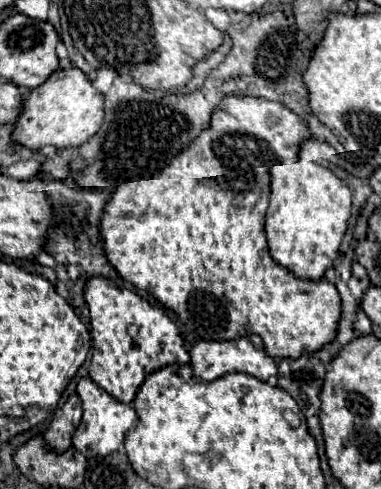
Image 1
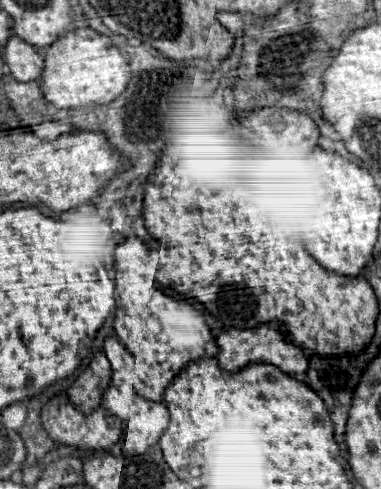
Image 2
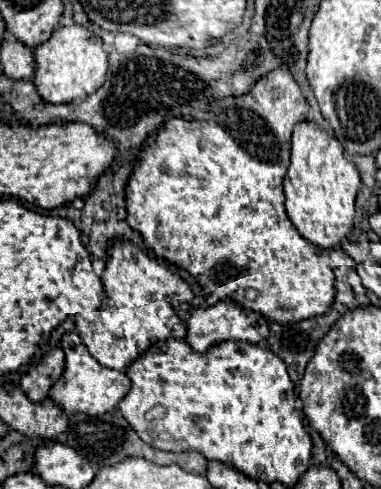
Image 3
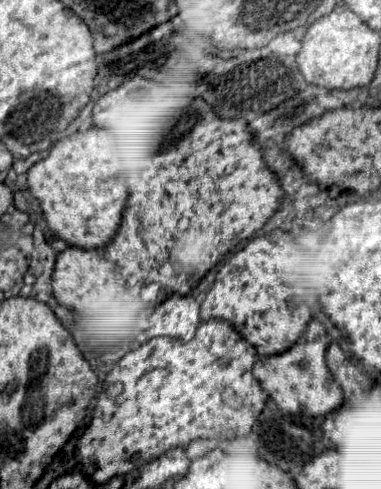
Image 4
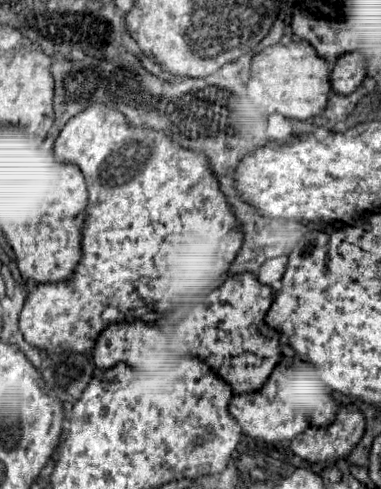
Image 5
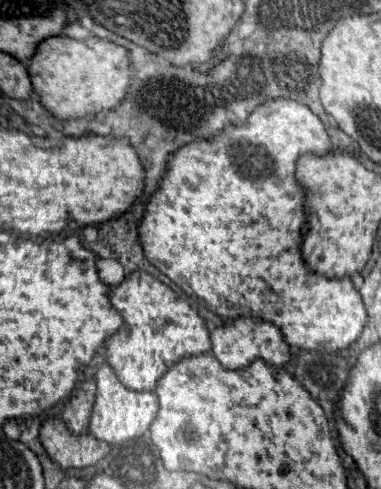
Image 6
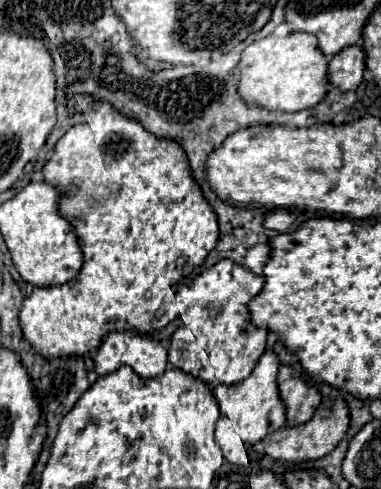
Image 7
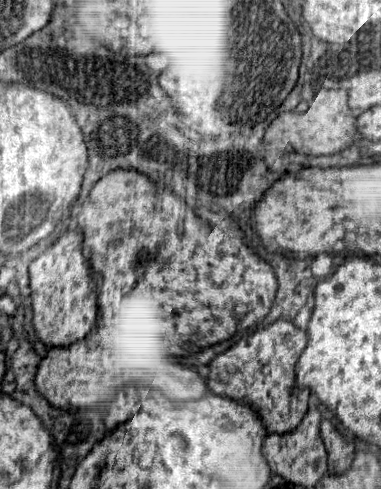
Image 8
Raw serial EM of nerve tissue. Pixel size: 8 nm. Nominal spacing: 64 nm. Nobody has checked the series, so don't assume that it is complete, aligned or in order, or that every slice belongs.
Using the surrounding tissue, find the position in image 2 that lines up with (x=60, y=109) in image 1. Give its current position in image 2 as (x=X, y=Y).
(x=74, y=68)

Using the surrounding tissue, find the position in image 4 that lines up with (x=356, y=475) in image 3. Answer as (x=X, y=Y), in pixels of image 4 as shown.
(x=32, y=486)

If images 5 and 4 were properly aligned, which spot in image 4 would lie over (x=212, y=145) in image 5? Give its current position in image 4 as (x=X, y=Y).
(x=252, y=118)

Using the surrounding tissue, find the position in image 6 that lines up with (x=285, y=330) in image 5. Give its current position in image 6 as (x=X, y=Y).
(x=96, y=330)

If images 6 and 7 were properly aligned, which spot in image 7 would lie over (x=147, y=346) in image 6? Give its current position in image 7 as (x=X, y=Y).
(x=226, y=330)

